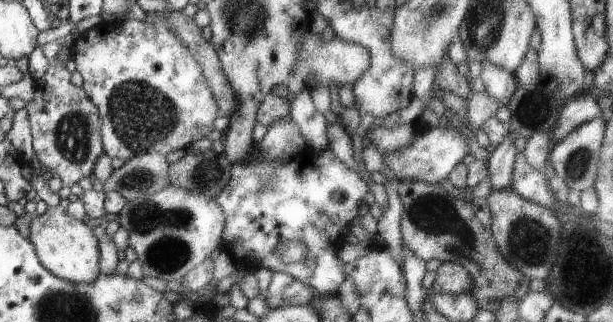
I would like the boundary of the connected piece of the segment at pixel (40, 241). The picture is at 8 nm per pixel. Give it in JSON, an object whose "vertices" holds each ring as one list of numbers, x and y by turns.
{"vertices":[[60,204,48,207,42,215,32,215,27,238,33,244,41,263,57,277,87,283,95,281,101,273,98,237,83,220,68,216]]}

